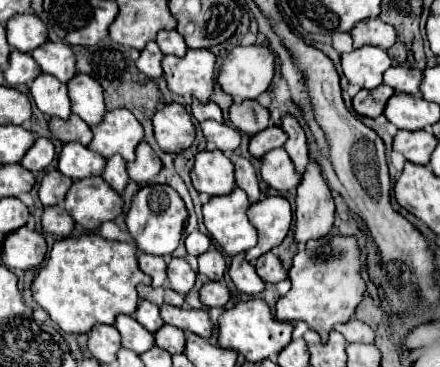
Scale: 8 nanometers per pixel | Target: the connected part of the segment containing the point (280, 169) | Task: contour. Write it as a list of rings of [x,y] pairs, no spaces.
[[[272,149],[260,159],[260,177],[276,191],[290,191],[298,187],[298,173],[284,149]]]

